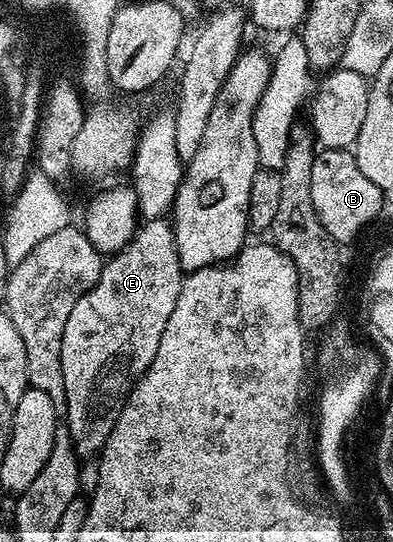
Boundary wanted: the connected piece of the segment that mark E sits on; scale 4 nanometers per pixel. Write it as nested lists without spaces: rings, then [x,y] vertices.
[[[166,218],[146,221],[136,230],[121,250],[112,254],[103,264],[103,272],[93,285],[73,305],[69,321],[65,321],[65,333],[61,337],[61,377],[65,381],[67,423],[65,429],[71,435],[76,456],[80,460],[98,456],[102,452],[109,433],[113,433],[117,417],[135,383],[146,373],[157,345],[161,345],[161,333],[165,333],[165,321],[177,305],[177,293],[185,278],[183,266],[177,257],[177,245]]]

